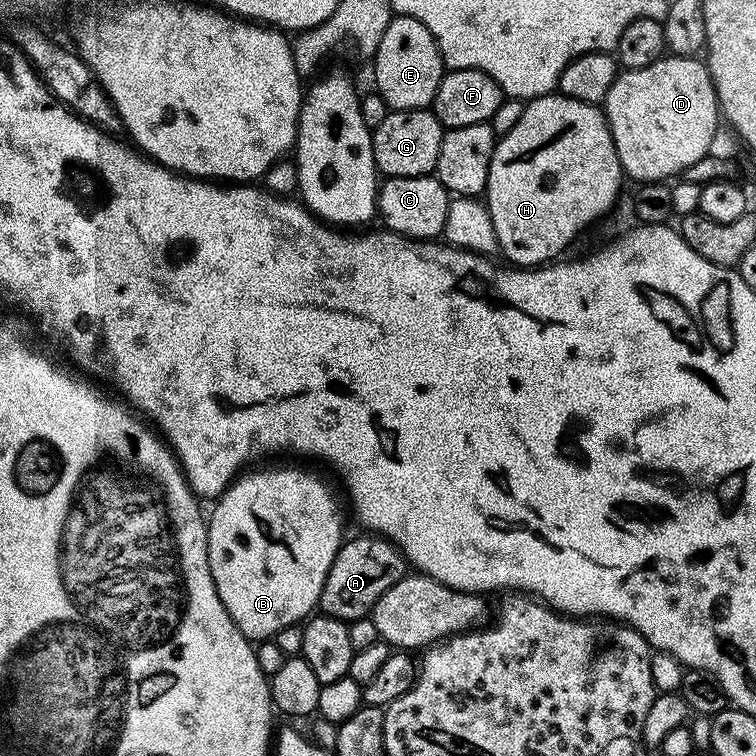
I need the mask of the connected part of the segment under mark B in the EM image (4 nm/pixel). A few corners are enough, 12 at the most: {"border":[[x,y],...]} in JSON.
{"border":[[304,468],[237,476],[206,520],[247,640],[311,617],[346,536]]}

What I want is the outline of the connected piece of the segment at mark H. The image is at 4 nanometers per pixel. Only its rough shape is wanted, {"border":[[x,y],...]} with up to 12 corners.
{"border":[[529,100],[490,158],[509,265],[556,262],[626,183],[608,117]]}

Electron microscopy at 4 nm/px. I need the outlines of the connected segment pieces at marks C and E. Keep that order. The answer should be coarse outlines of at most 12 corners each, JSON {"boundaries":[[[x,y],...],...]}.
{"boundaries":[[[434,174],[389,176],[383,227],[414,241],[445,235],[450,193]],[[393,15],[375,91],[392,110],[428,108],[446,71],[436,39]]]}

